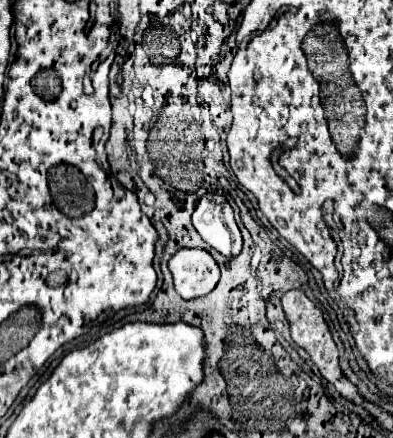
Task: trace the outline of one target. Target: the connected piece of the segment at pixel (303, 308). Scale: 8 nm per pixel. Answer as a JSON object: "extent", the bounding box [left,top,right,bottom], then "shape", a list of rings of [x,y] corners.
{"extent":[281,290,371,405],"shape":[[[289,290],[289,292],[283,296],[281,302],[283,302],[283,310],[285,310],[285,314],[287,314],[287,320],[289,320],[289,324],[291,324],[291,338],[293,338],[293,342],[309,354],[311,362],[319,368],[321,376],[323,376],[325,380],[329,380],[343,398],[354,401],[359,405],[371,404],[363,399],[363,396],[361,396],[359,390],[357,390],[357,386],[347,380],[345,374],[343,374],[341,366],[339,366],[337,346],[335,346],[335,342],[333,342],[333,338],[331,338],[329,326],[327,326],[327,322],[325,322],[325,318],[323,318],[321,310],[319,310],[301,290]]]}

